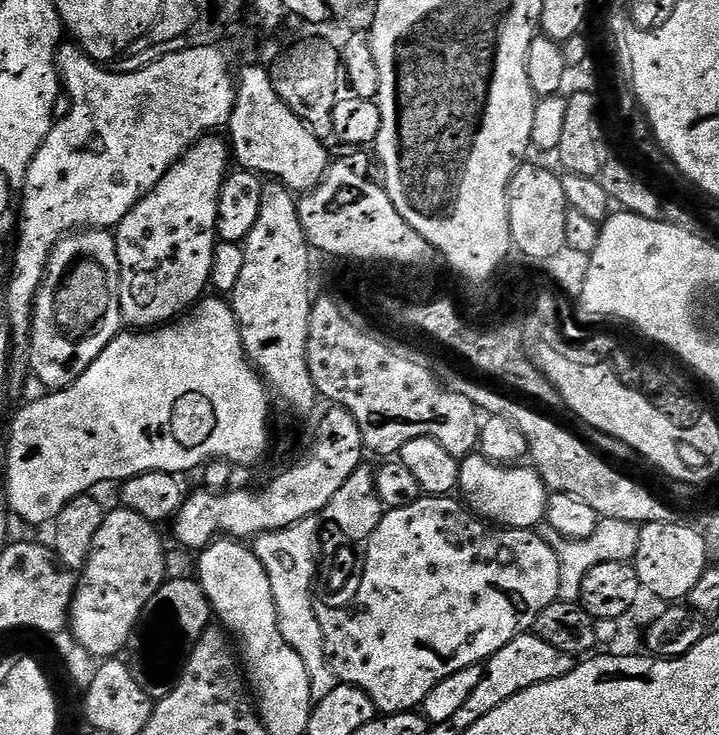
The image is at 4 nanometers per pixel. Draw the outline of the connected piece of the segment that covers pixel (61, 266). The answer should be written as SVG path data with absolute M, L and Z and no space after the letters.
M77 230L61 238L48 255L44 280L41 281L40 289L36 291L36 301L32 304L32 334L30 351L26 356L31 375L37 376L48 390L70 386L121 331L120 267L115 235L108 230Z

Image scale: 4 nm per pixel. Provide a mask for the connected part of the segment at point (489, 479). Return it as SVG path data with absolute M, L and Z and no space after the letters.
M473 454L460 461L459 495L463 503L485 522L505 528L535 529L545 519L550 495L544 480L531 466L505 466Z

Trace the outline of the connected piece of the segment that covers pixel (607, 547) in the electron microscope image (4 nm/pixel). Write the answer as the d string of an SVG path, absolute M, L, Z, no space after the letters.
M622 518L601 519L589 537L573 540L564 537L547 522L541 523L538 528L540 537L551 546L558 558L558 566L560 567L558 574L559 599L579 601L582 578L586 578L586 570L594 570L594 566L598 566L598 562L635 561L640 529L641 525L634 522L622 522Z

